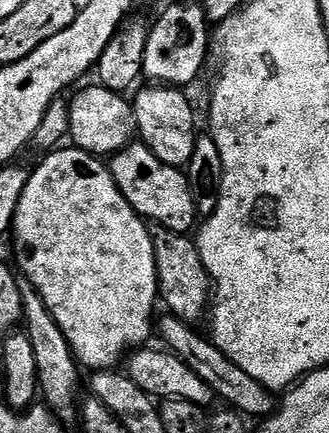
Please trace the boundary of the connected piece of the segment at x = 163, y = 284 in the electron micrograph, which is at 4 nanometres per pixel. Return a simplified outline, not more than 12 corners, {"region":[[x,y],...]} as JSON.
{"region":[[188,235],[152,236],[159,298],[184,323],[209,314],[212,276]]}

